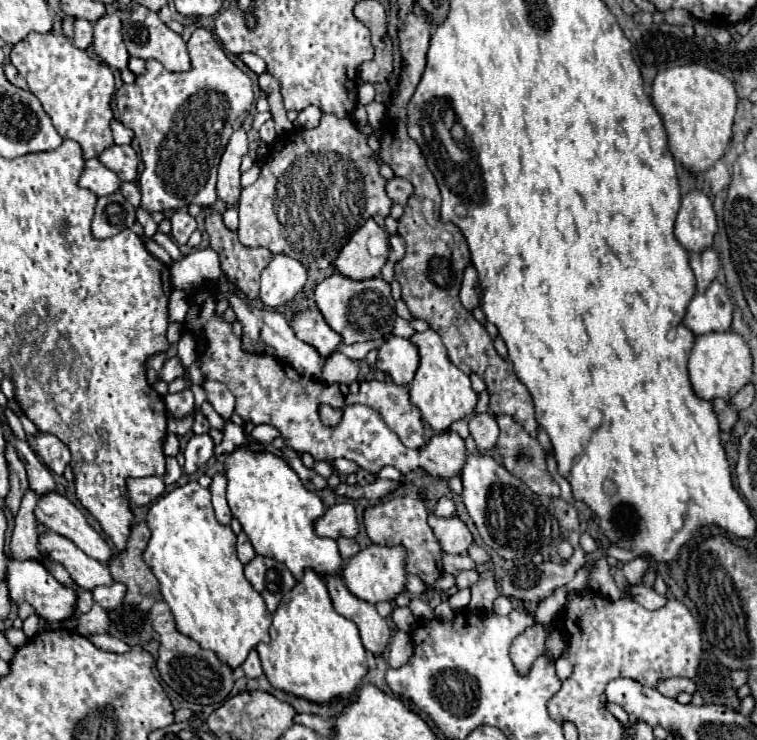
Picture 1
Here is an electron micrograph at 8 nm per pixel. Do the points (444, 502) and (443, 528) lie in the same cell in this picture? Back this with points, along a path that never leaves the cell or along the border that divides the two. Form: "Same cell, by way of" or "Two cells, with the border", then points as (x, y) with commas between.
Two cells, with the border (431, 510), (437, 517), (440, 518), (449, 518), (453, 517), (453, 515), (456, 514)

